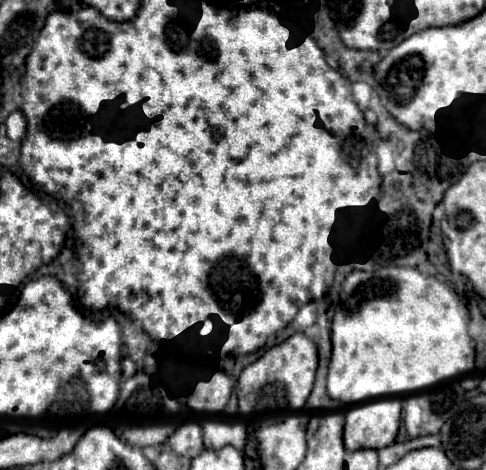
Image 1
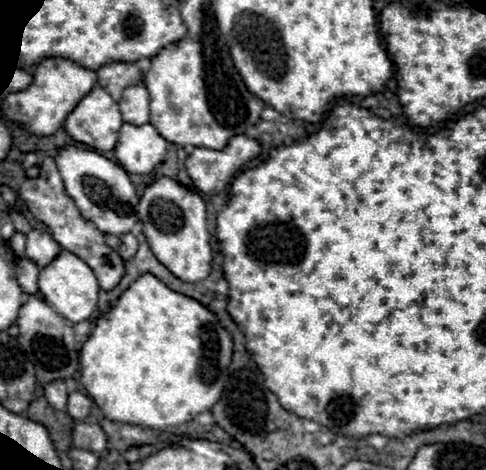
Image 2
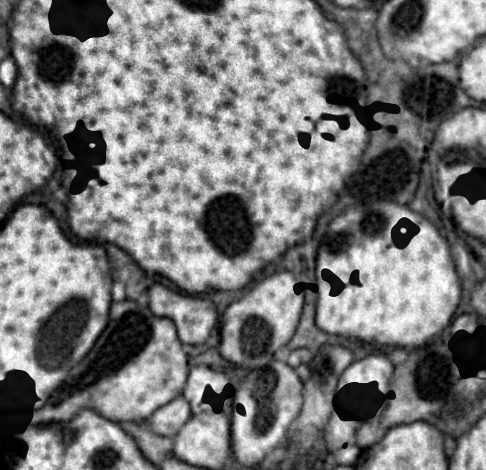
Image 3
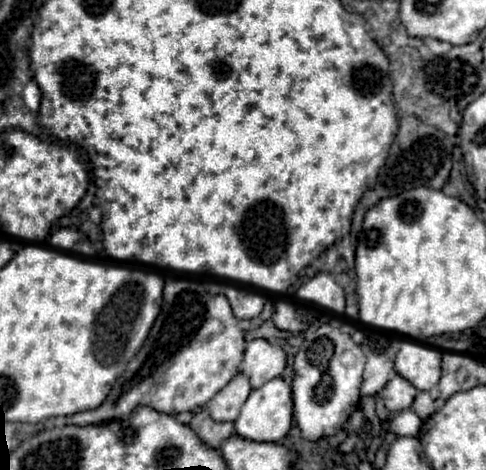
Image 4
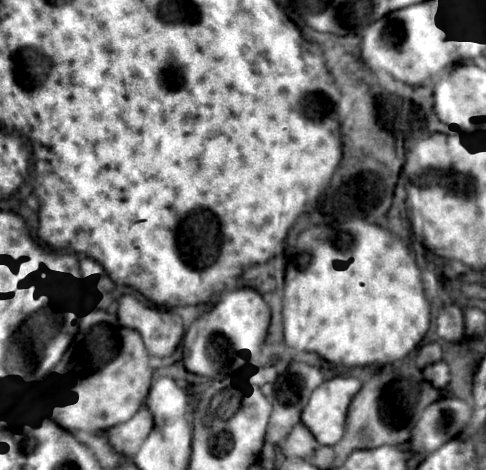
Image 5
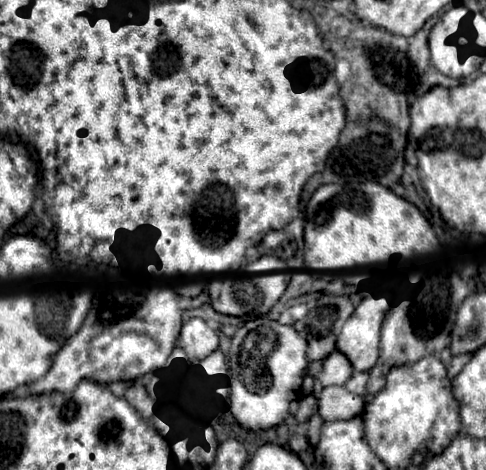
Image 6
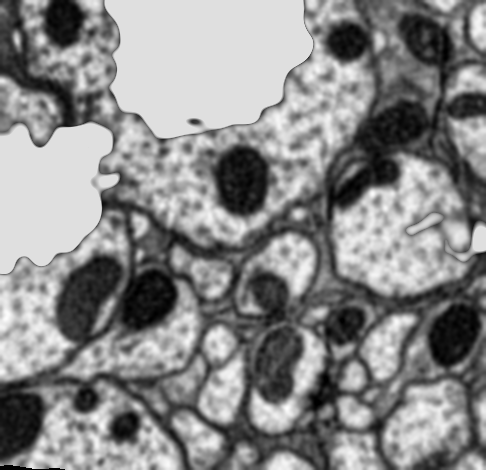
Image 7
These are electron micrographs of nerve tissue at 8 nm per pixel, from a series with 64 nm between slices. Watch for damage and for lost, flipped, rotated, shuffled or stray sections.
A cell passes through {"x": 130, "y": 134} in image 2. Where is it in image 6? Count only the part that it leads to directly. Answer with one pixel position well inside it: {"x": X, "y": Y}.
{"x": 199, "y": 339}

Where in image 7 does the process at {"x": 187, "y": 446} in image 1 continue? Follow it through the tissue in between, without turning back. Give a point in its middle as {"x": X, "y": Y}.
{"x": 180, "y": 389}

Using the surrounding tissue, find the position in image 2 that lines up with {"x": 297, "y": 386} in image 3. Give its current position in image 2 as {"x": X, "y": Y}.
{"x": 104, "y": 229}

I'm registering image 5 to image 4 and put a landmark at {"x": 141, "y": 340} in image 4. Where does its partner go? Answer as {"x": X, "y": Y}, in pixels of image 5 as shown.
{"x": 53, "y": 361}

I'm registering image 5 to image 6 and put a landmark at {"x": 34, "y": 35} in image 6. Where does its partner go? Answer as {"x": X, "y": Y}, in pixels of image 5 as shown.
{"x": 42, "y": 40}

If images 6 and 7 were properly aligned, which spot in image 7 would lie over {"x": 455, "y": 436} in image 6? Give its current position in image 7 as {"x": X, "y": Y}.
{"x": 469, "y": 452}

